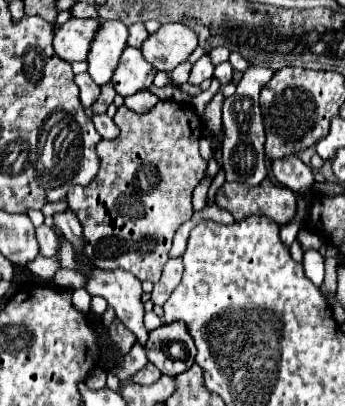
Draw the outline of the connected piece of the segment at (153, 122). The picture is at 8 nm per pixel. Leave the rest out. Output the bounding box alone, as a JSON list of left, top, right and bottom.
[66,101,208,281]

